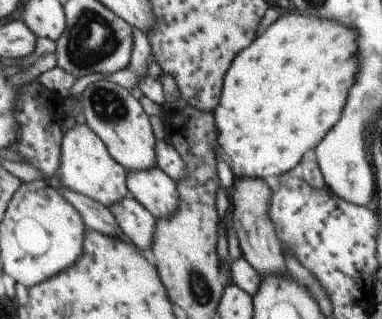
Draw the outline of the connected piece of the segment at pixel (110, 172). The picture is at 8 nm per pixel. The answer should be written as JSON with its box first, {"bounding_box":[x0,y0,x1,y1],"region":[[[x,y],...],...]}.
{"bounding_box":[60,122,133,208],"region":[[[86,122],[77,123],[65,132],[60,173],[62,174],[60,179],[68,189],[97,199],[109,208],[113,207],[114,204],[121,203],[123,199],[133,197],[128,187],[126,168],[119,164],[114,156],[111,156],[106,141]]]}

